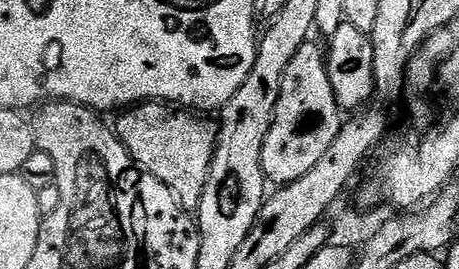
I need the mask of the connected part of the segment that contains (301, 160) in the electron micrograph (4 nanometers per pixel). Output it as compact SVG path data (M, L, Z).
M308 41L297 49L297 57L289 61L289 69L285 69L285 77L281 77L275 119L261 153L264 176L275 185L286 185L305 177L305 173L317 165L325 149L333 145L333 137L337 137L344 122L344 112L329 81L324 48L319 48L315 41Z

